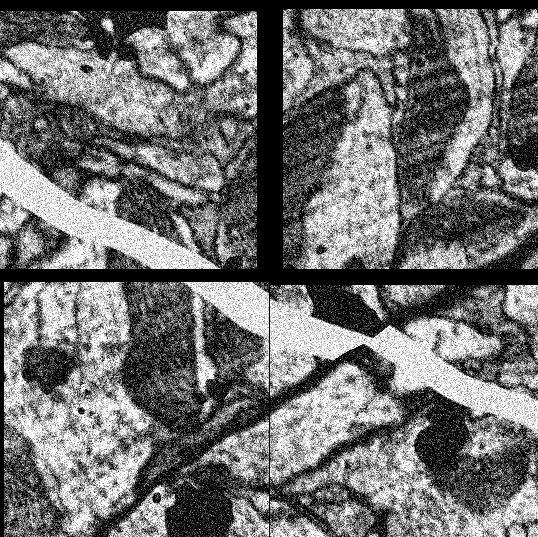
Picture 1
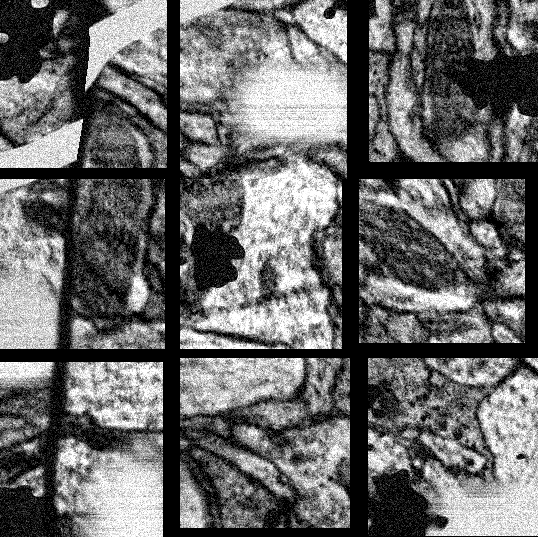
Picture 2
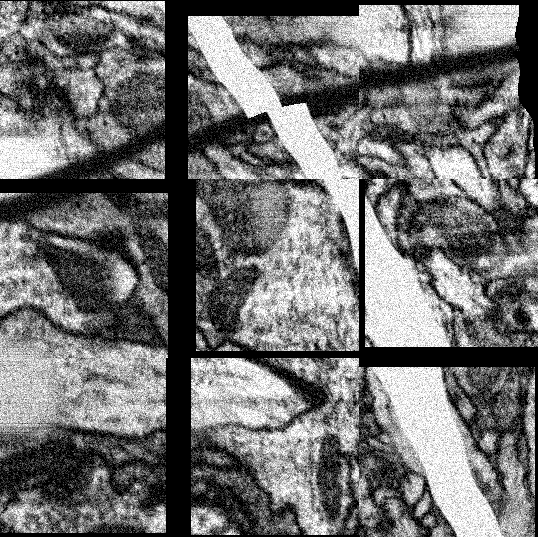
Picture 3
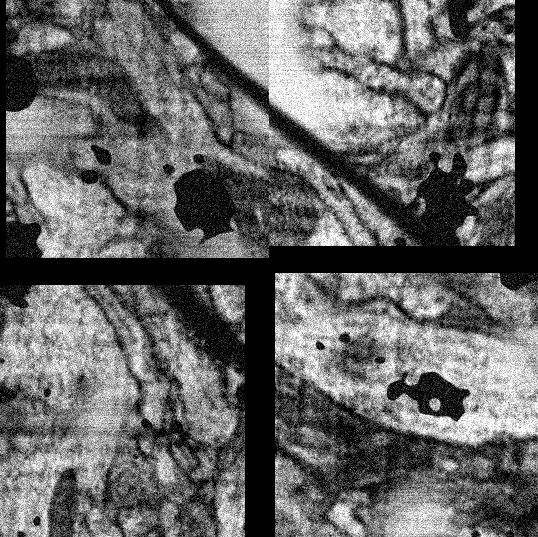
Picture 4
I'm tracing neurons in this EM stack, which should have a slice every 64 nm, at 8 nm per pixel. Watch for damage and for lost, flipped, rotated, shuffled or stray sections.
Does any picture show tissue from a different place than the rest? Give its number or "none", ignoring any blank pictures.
none

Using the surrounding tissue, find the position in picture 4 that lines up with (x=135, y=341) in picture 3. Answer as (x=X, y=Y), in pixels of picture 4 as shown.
(x=490, y=333)

